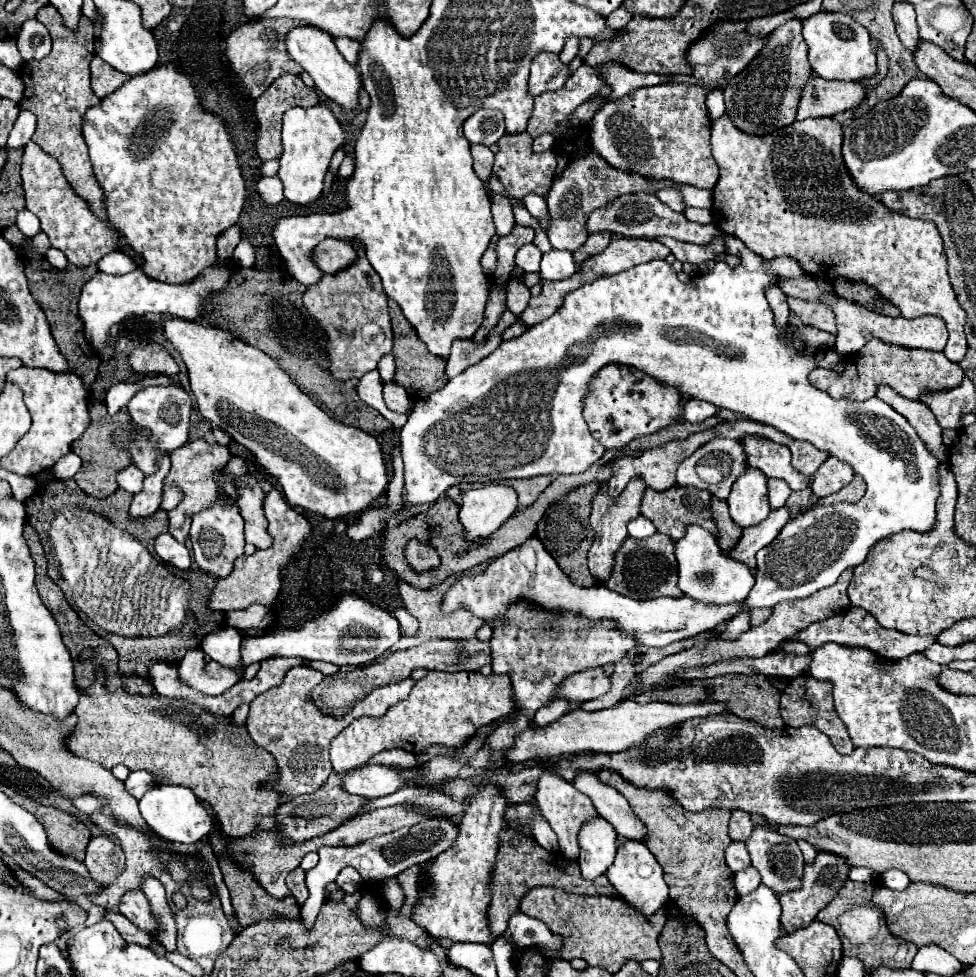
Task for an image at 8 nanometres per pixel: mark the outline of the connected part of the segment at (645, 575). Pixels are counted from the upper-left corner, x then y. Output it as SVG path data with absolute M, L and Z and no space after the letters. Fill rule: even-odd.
M656 532L648 540L632 540L628 536L614 556L612 576L604 582L604 586L634 600L650 600L658 596L684 596L678 588L678 564L674 556L674 542L670 540L670 536L662 532Z

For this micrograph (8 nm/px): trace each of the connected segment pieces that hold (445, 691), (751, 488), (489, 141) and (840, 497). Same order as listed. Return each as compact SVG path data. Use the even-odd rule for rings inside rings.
M430 670L422 680L418 680L414 684L408 698L404 698L398 704L394 704L392 708L388 708L388 712L384 716L380 716L380 718L358 718L348 728L344 728L344 732L340 732L340 736L336 736L330 744L332 768L336 772L348 772L356 766L364 766L374 754L378 754L382 750L390 750L390 748L404 748L406 750L406 742L414 748L414 750L406 750L406 752L414 752L414 754L426 750L430 744L456 746L456 744L468 740L480 726L484 726L492 720L498 720L502 716L510 716L514 712L516 712L516 704L514 704L512 682L508 680L508 676L504 676L504 674L482 676L480 672L438 672L438 670Z
M748 466L746 472L734 482L726 502L730 506L730 518L742 530L760 524L770 514L764 474Z
M482 108L464 122L464 136L472 144L492 146L506 134L504 116L500 110Z
M854 476L848 486L844 486L840 492L830 494L826 498L820 498L818 504L836 504L836 502L858 502L866 492L866 484L862 476Z

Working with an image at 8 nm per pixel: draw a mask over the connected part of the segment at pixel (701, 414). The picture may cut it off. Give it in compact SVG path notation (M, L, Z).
M688 400L684 404L684 420L690 420L690 422L704 422L706 418L714 416L716 414L716 406L714 404L708 404L708 402L702 402L702 400Z

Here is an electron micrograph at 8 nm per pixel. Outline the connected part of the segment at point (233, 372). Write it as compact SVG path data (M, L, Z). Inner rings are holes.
M162 318L160 324L164 338L174 346L188 368L190 386L196 396L200 414L214 426L228 432L252 454L260 472L276 480L288 504L318 512L326 518L358 516L386 490L386 466L376 438L360 428L332 420L290 380L290 376L278 366L274 358L234 338L222 328L202 326L182 318Z

